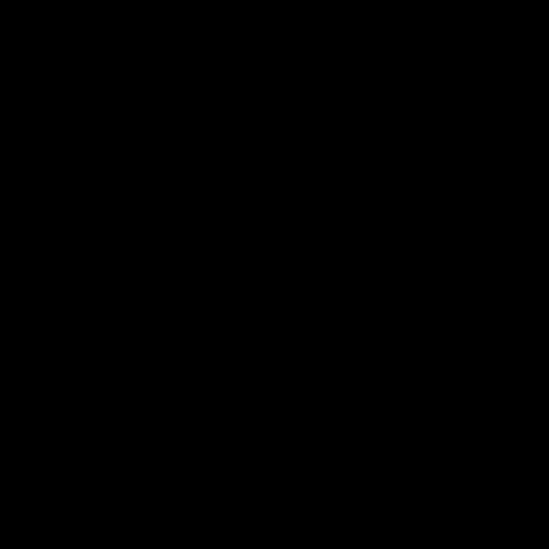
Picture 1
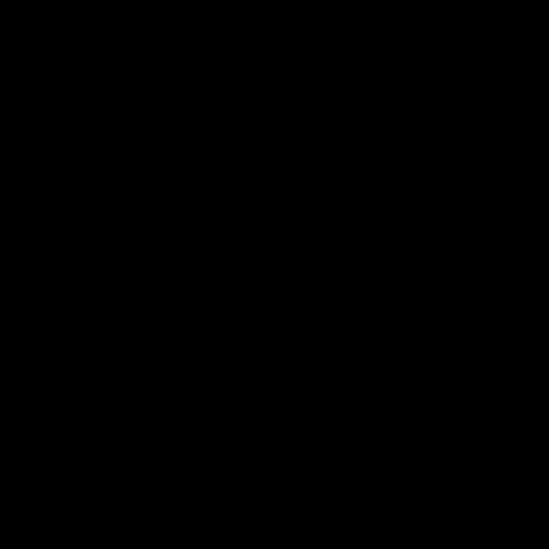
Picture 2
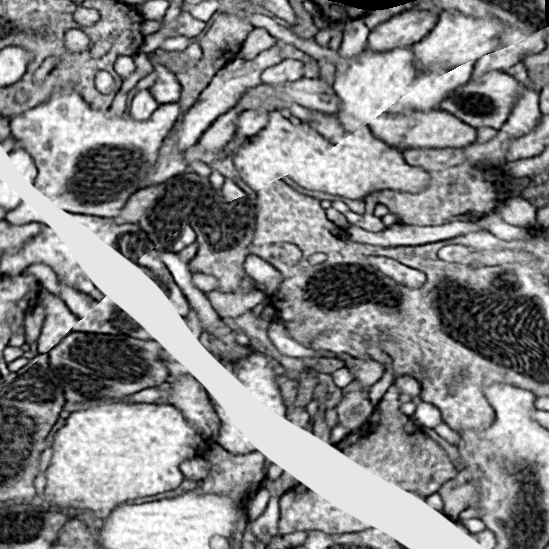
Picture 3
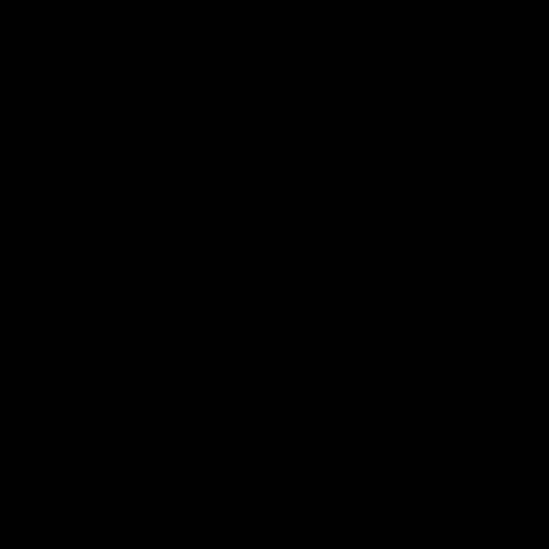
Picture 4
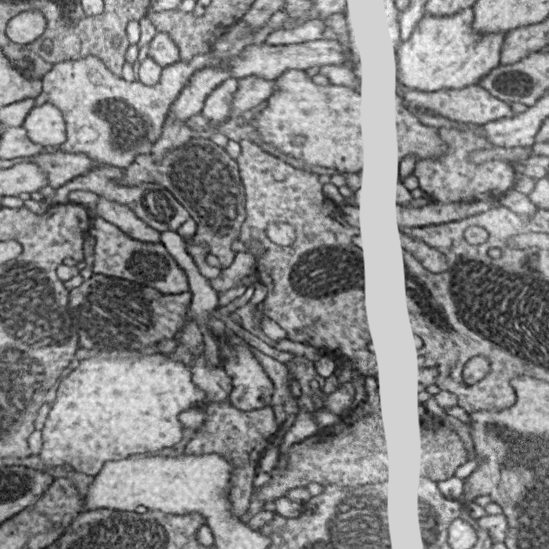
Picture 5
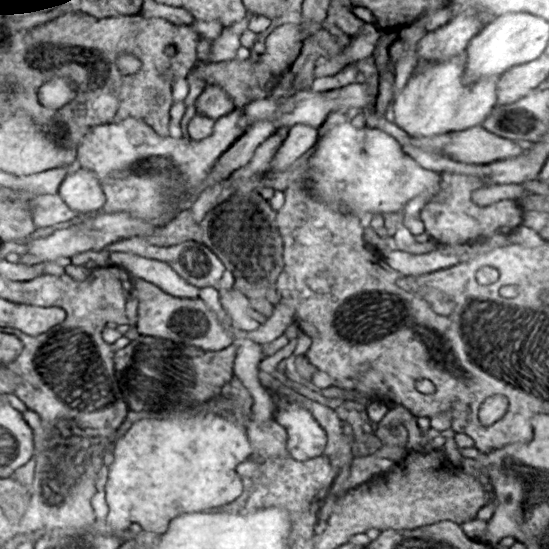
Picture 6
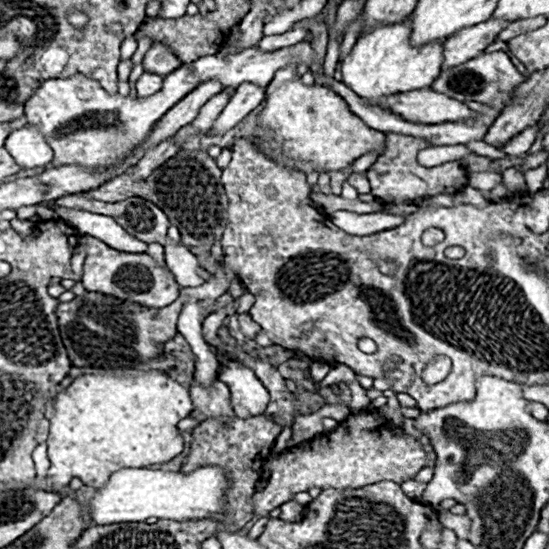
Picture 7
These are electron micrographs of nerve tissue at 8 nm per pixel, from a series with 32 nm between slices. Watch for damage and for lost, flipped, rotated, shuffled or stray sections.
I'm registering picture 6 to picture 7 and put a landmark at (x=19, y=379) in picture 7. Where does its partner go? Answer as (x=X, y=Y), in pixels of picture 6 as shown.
(x=76, y=425)

